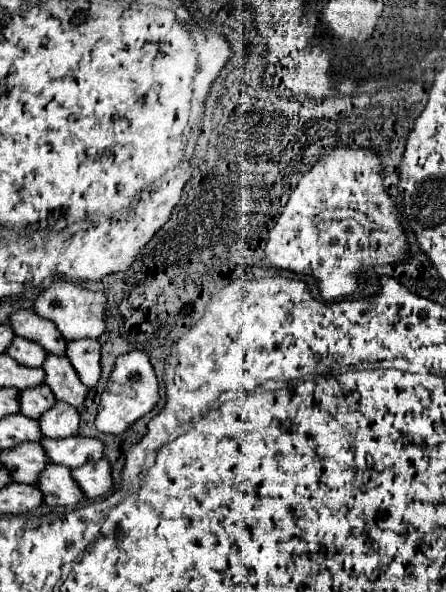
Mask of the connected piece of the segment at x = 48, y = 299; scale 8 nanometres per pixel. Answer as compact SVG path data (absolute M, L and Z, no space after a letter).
M56 279L52 281L50 287L46 287L38 299L34 301L34 311L44 317L50 319L58 331L64 335L66 341L72 339L84 339L84 337L92 337L98 339L104 333L104 313L100 311L92 311L92 305L98 305L104 309L106 305L106 295L102 291L92 291L86 289L82 285L76 285L72 281L64 281L64 279Z

